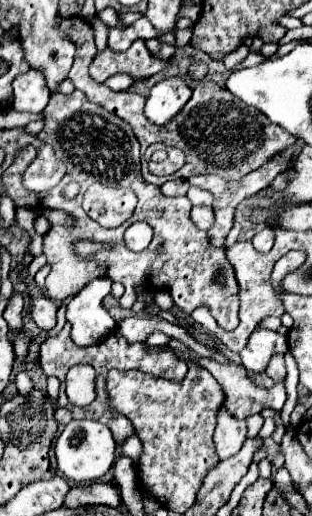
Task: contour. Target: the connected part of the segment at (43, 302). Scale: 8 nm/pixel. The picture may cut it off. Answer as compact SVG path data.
M27 246L26 252L24 254L24 264L25 269L19 274L19 279L27 285L27 295L31 297L31 319L35 321L35 325L39 329L53 329L55 327L55 315L57 315L57 309L59 305L45 297L39 287L33 287L33 279L29 279L28 266L32 262L34 256L31 253L30 247Z

